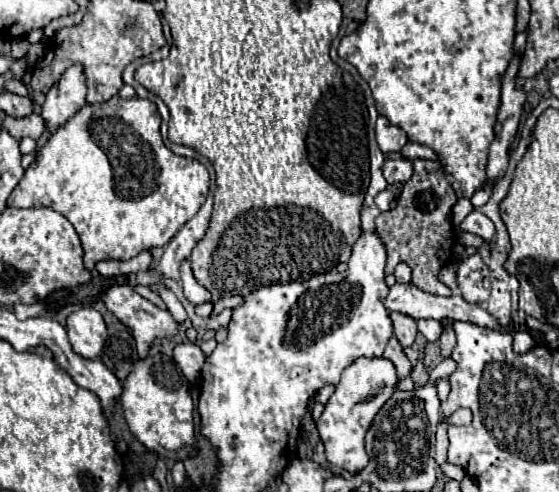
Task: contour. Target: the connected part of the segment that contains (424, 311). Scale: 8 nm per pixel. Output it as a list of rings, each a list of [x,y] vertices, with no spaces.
[[[396,283],[394,287],[390,287],[390,293],[384,301],[384,307],[388,311],[398,311],[402,315],[410,315],[412,319],[452,319],[452,321],[464,321],[464,323],[474,323],[478,327],[486,327],[486,329],[492,329],[492,331],[502,331],[502,333],[510,333],[506,327],[502,327],[486,309],[478,307],[478,305],[472,305],[468,301],[462,299],[462,295],[454,295],[454,297],[440,297],[440,295],[430,295],[430,293],[424,293],[420,291],[418,287],[414,287],[412,283]]]

